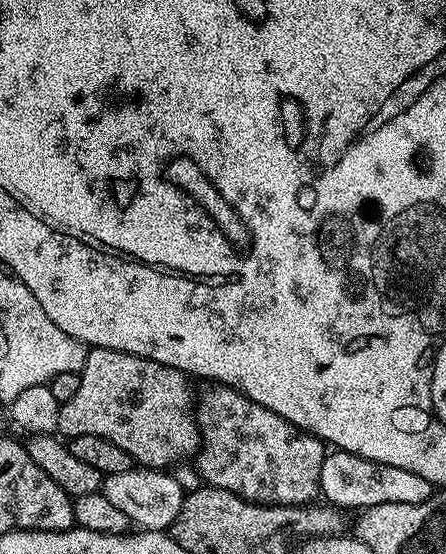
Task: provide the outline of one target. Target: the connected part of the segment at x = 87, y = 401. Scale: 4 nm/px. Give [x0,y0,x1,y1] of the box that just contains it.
[60,347,201,469]

